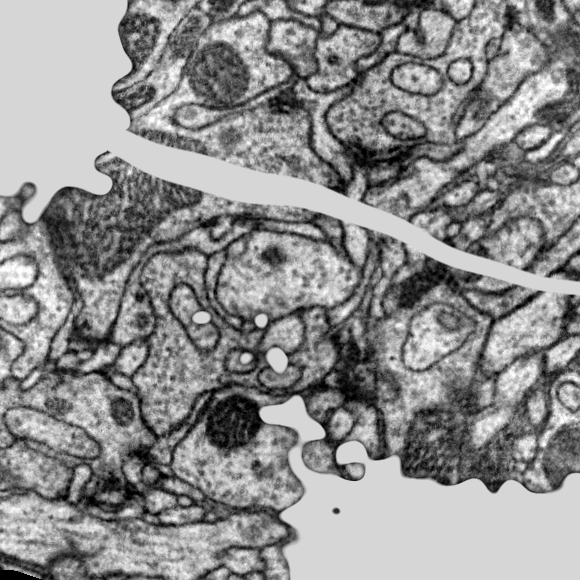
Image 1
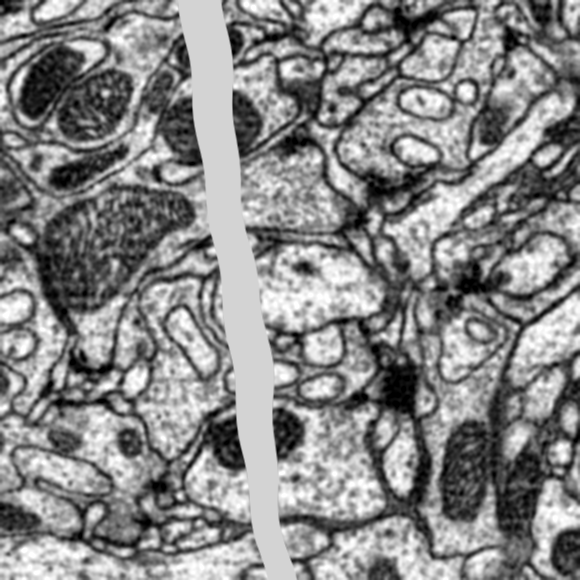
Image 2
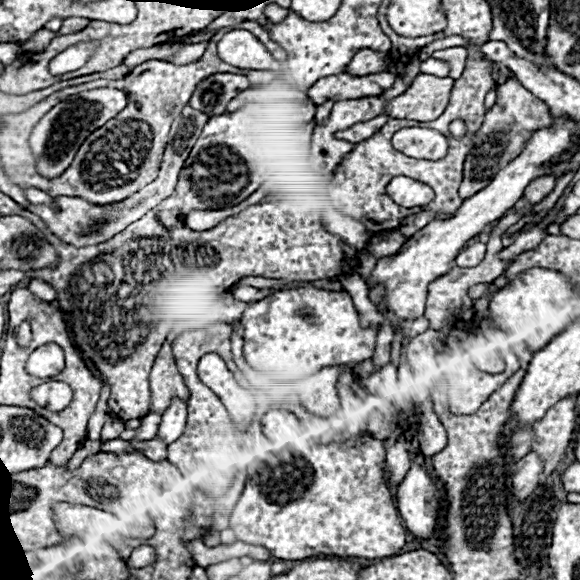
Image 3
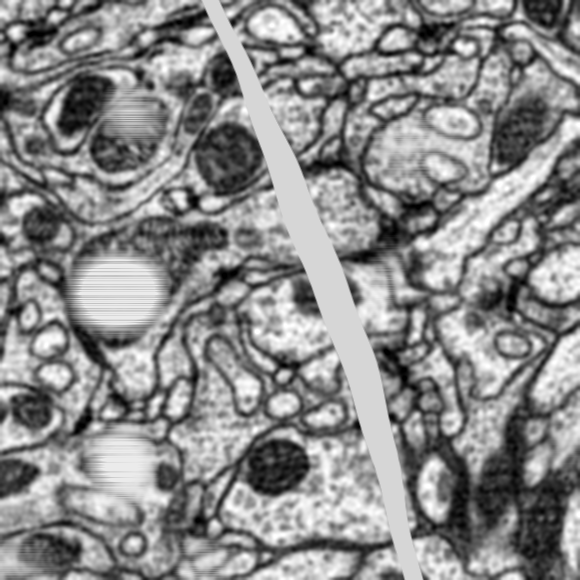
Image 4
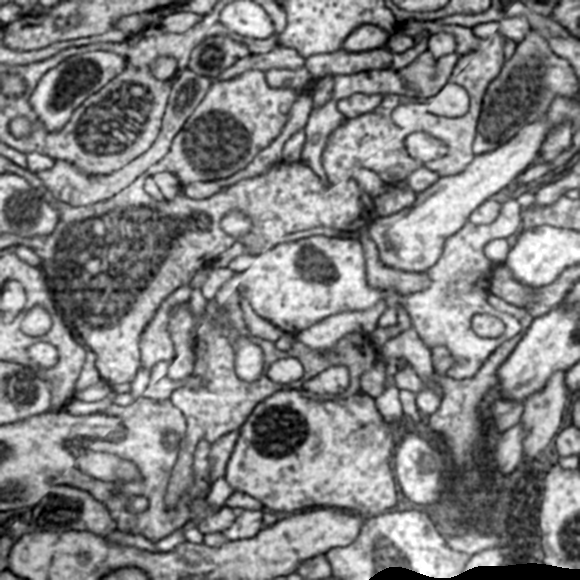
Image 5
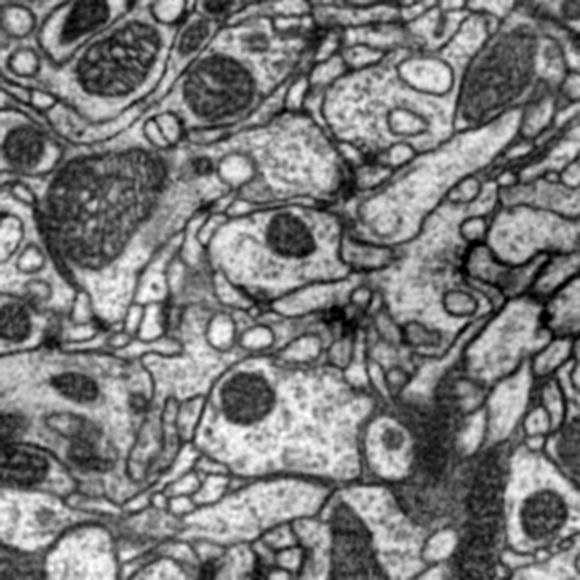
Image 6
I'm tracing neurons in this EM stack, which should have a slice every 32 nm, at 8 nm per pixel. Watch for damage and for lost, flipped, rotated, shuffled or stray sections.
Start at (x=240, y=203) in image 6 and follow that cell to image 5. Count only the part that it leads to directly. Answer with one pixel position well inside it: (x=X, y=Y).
(x=242, y=263)

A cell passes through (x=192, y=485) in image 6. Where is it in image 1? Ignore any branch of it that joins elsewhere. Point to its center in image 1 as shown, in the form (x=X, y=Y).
(x=157, y=499)

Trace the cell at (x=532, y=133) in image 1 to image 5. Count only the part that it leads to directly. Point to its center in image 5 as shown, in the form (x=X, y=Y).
(x=558, y=142)

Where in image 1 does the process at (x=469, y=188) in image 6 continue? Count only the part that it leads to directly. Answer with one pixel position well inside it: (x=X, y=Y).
(x=464, y=195)

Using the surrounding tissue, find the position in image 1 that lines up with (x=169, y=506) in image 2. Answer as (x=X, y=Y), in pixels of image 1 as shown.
(x=156, y=478)

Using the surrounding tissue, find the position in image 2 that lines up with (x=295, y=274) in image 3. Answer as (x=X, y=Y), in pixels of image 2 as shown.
(x=300, y=227)

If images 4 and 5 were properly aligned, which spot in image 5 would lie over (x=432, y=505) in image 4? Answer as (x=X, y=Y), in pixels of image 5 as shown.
(x=411, y=481)

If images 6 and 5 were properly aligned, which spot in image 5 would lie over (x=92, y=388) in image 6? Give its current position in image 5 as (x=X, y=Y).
(x=123, y=428)

